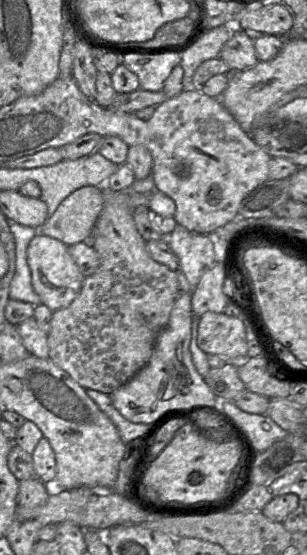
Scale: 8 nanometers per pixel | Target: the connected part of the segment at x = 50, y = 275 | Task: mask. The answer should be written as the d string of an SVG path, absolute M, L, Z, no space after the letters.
M39 234L29 243L27 262L31 270L32 286L42 304L51 311L68 307L79 294L85 277L61 241Z

